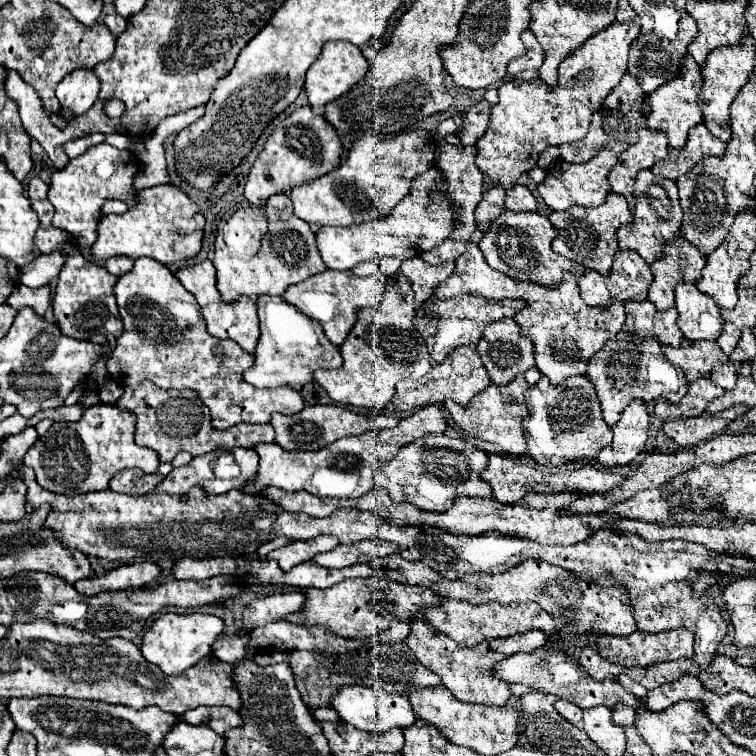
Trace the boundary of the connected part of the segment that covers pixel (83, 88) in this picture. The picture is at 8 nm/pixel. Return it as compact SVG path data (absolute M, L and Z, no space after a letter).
M77 69L57 85L57 99L61 109L69 109L73 117L83 115L97 101L97 93L99 79L89 69Z

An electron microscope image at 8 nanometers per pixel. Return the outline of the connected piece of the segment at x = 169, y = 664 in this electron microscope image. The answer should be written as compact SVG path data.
M161 613L143 635L141 653L165 675L179 675L211 653L211 645L223 631L223 621L207 613Z

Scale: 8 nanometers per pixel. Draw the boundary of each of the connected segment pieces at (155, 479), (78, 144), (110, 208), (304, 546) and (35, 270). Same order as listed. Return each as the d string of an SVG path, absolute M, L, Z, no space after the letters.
M123 469L117 473L109 485L109 489L127 493L127 495L145 495L155 489L157 483L161 483L163 475L149 475L141 473L141 469Z
M95 133L66 143L63 148L70 159L85 153L89 147L103 143L103 134Z
M109 199L105 201L105 205L101 207L101 217L103 215L109 215L109 213L125 213L129 205L125 205L123 201L117 201L117 199Z
M315 537L315 539L307 539L307 541L291 541L281 549L275 549L267 555L267 559L275 559L279 563L279 567L283 571L289 571L291 567L313 559L317 553L325 553L331 551L335 545L339 545L337 537Z
M53 251L53 253L47 253L47 255L35 257L29 265L25 265L21 269L19 283L25 285L25 287L31 287L31 289L51 283L59 275L59 271L65 263L63 255L65 255L63 251Z

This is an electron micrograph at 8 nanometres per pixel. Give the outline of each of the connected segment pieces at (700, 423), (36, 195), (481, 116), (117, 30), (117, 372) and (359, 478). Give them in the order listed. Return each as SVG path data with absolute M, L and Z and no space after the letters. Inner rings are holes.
M705 411L701 417L687 417L685 421L665 421L663 431L675 443L693 447L721 431L721 417Z
M33 175L31 177L31 181L29 181L29 187L27 187L27 197L29 199L43 199L43 197L47 197L47 183L43 183L37 175Z
M479 101L477 105L473 105L463 119L463 125L460 132L457 133L461 137L461 142L465 146L474 146L477 139L481 139L481 135L485 135L487 123L489 123L489 115L491 115L491 103L489 101Z
M107 15L107 17L105 17L105 25L109 27L109 31L111 31L115 37L119 37L119 35L125 31L127 21L125 21L121 15Z
M149 257L135 259L133 269L119 277L115 297L125 331L107 361L113 381L137 385L143 379L151 379L163 389L191 389L209 407L211 425L217 431L237 423L269 423L273 413L295 415L305 407L303 395L287 385L257 389L243 381L243 371L253 366L254 356L231 339L215 339L207 333L195 297L183 289L165 265Z
M381 429L381 439L373 443L373 431L353 437L343 437L333 445L327 445L319 451L285 451L275 443L257 445L255 451L259 453L259 471L257 479L245 487L245 493L259 493L263 487L273 485L287 491L305 489L317 497L339 497L351 499L365 495L371 485L377 469L387 465L403 445L389 441L389 429Z

